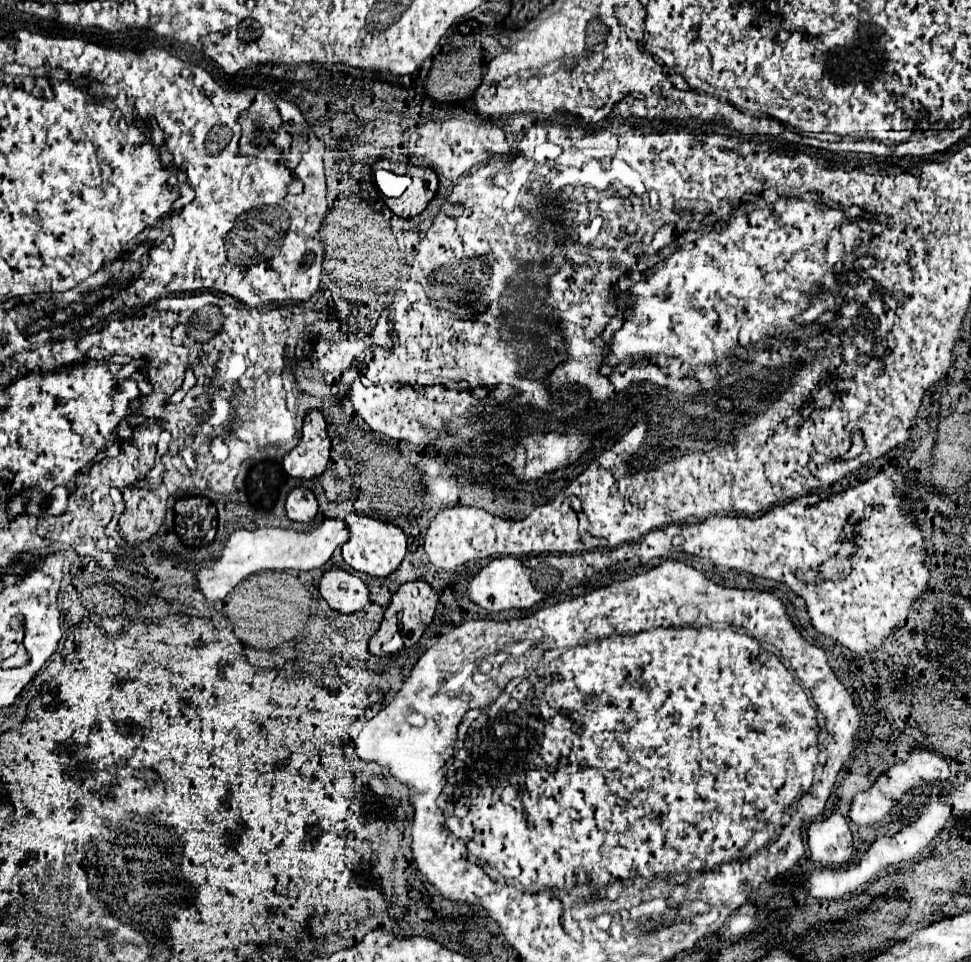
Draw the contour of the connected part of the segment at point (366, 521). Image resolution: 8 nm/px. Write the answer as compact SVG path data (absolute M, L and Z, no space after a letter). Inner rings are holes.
M347 514L345 522L349 526L351 536L343 546L343 558L353 570L385 578L399 568L407 552L407 538L399 526L393 526L389 522L381 522L375 518L367 518L367 516L357 516L357 514Z

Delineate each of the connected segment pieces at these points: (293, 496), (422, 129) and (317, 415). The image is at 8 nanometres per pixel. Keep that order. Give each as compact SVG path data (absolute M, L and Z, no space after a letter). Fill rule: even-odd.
M293 488L287 494L285 508L287 508L287 516L293 522L309 524L315 518L315 514L317 514L317 500L315 500L311 490L307 490L307 488Z
M445 120L445 122L425 122L421 124L409 140L411 156L421 156L449 180L457 180L461 174L471 170L477 164L487 164L489 160L509 152L505 132L493 124L471 124L463 120Z
M309 410L303 418L299 444L283 456L283 468L293 478L321 476L329 464L331 440L327 436L327 422L319 410Z

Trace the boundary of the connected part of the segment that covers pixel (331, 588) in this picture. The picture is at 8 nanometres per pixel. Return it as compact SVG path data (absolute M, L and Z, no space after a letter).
M331 568L321 576L319 594L333 610L345 614L357 612L369 602L369 590L363 580L339 568Z

